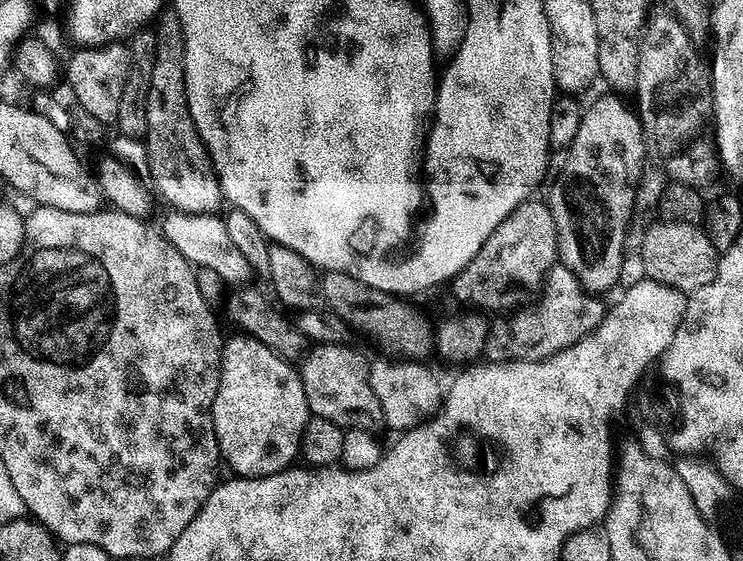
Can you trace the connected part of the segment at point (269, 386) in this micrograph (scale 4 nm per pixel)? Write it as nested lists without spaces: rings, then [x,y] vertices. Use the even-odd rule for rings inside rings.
[[[235,334],[223,341],[222,355],[220,358],[220,385],[218,386],[218,394],[214,398],[214,406],[212,407],[212,421],[214,422],[214,430],[218,438],[218,446],[220,447],[220,454],[225,465],[228,464],[233,468],[237,477],[243,478],[246,476],[269,476],[275,472],[283,472],[284,469],[293,467],[294,461],[300,456],[300,439],[304,433],[304,427],[308,424],[309,410],[308,403],[306,402],[306,394],[304,387],[300,381],[300,373],[295,367],[292,368],[287,359],[279,356],[272,349],[268,348],[262,342],[258,342],[252,336],[247,334]]]

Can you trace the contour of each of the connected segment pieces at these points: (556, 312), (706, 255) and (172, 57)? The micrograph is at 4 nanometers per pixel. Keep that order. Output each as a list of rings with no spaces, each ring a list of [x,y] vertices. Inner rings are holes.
[[[558,262],[544,283],[540,305],[537,303],[527,310],[518,310],[507,318],[497,319],[500,321],[489,327],[483,359],[493,364],[548,360],[586,338],[600,325],[606,311],[606,304],[600,300],[603,299],[588,291],[583,281],[565,264]]]
[[[669,220],[653,222],[638,251],[642,262],[646,262],[647,279],[676,288],[685,294],[706,286],[706,282],[710,282],[716,273],[717,250],[699,224]]]
[[[166,6],[154,21],[155,56],[147,95],[147,134],[144,137],[148,176],[173,209],[195,215],[215,213],[222,204],[220,183],[200,141],[185,100],[184,35],[175,7]]]

